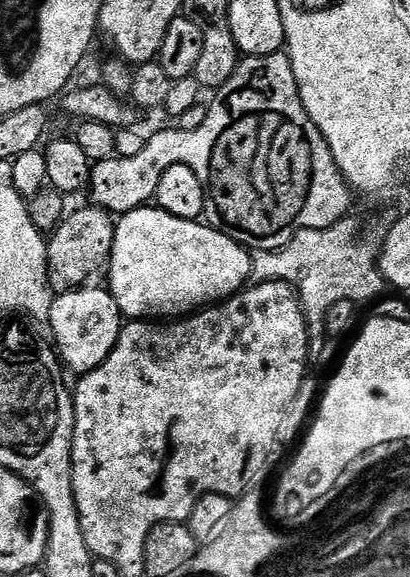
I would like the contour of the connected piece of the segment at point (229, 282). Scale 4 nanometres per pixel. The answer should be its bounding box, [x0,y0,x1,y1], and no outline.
[107,206,253,321]

